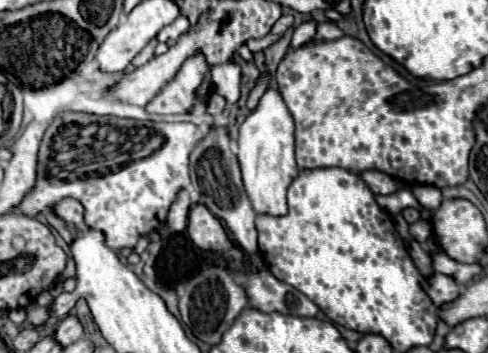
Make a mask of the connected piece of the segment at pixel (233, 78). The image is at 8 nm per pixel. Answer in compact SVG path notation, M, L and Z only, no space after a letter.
M225 63L219 67L211 67L211 77L215 83L215 93L223 95L227 103L239 101L239 87L241 87L241 67L237 63Z

